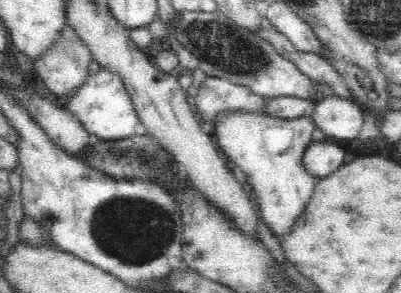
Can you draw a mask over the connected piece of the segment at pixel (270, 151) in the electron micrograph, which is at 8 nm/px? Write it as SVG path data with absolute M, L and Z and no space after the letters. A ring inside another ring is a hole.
M235 111L219 115L214 126L217 147L224 157L247 176L245 186L256 197L259 219L263 219L263 223L280 243L313 200L318 182L302 166L303 154L312 142L313 131L317 128L312 111L291 120Z

